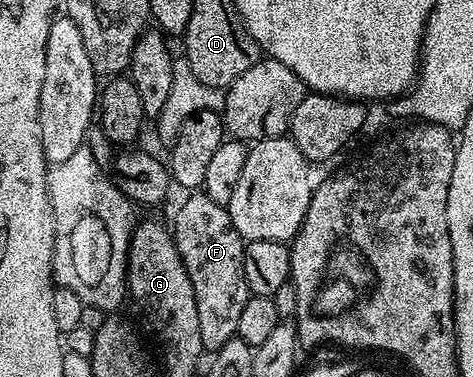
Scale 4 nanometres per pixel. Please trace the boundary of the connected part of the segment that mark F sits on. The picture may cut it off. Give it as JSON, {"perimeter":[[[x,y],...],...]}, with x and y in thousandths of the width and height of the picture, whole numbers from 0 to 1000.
{"perimeter":[[[404,509],[389,525],[395,528],[381,541],[370,568],[366,618],[374,668],[383,668],[383,690],[408,753],[425,912],[431,931],[452,934],[503,889],[501,859],[510,849],[510,825],[535,785],[518,743],[518,634],[505,623],[501,605],[493,605],[493,584],[478,546],[442,531],[442,520],[427,509]]]}

